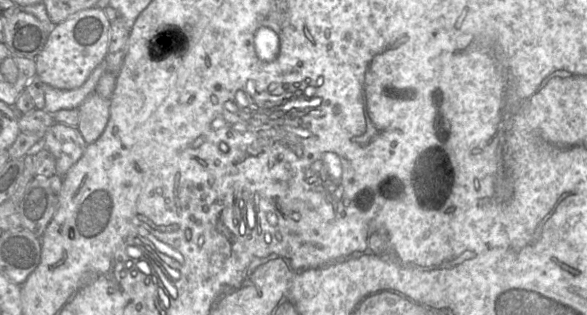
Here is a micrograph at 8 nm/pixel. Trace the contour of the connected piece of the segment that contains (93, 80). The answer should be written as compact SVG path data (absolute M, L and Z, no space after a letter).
M104 59L91 73L87 81L79 88L61 90L43 84L42 88L45 94L44 110L53 115L62 109L79 109L87 96L95 91L100 77L105 72L107 72L107 67Z

